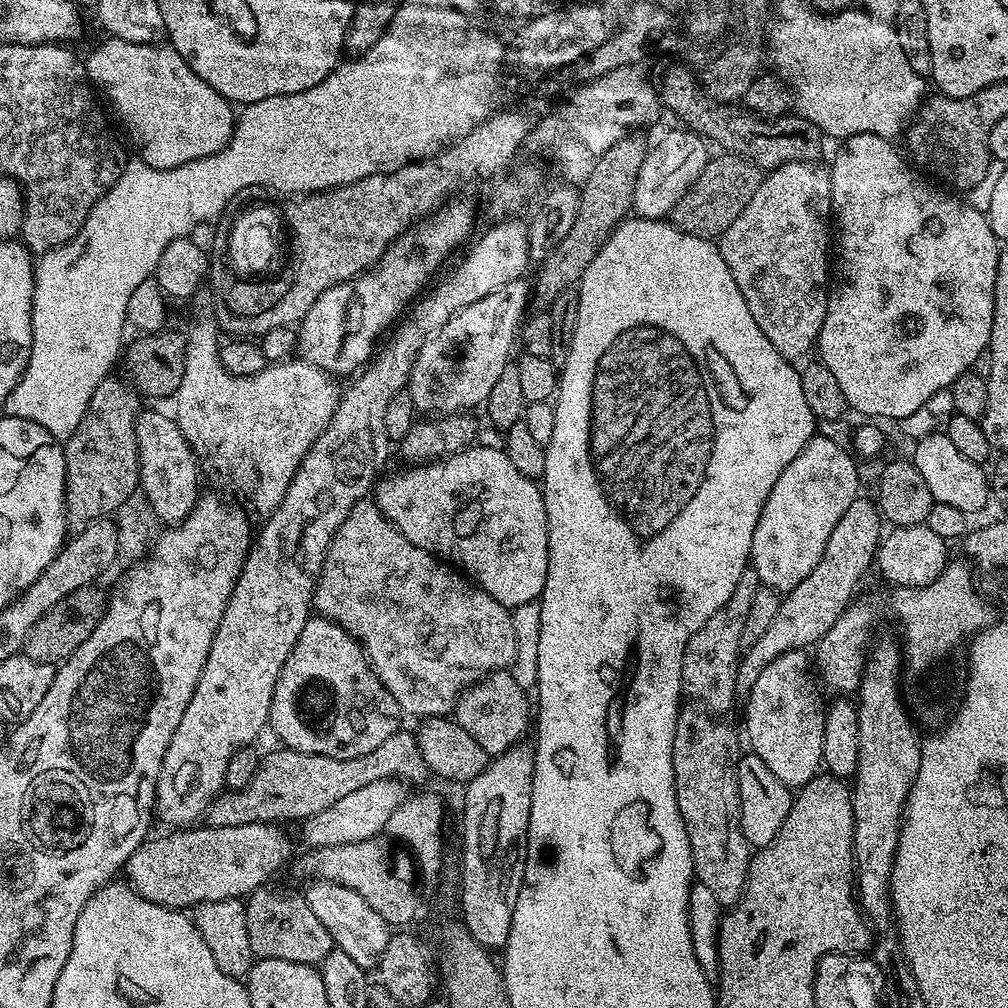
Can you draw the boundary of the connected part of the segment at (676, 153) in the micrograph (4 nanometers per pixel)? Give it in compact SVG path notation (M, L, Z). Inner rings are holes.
M676 126L673 132L666 133L657 144L653 143L634 182L632 212L637 217L649 220L667 217L678 198L682 198L682 194L686 194L686 190L694 186L698 174L702 174L702 170L707 166L710 159L708 148L709 141L683 126Z

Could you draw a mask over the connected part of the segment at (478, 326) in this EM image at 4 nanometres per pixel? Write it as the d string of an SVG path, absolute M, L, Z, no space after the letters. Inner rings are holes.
M521 278L502 286L494 294L486 294L486 298L478 298L478 302L470 302L470 306L458 310L454 318L442 326L442 330L430 336L422 350L418 350L418 358L414 362L406 389L416 404L417 413L464 414L472 410L475 404L483 405L494 382L498 380L498 374L502 374L510 362L511 356L508 355L512 352L512 344L514 348L517 343L521 323L529 308L530 284L527 279Z

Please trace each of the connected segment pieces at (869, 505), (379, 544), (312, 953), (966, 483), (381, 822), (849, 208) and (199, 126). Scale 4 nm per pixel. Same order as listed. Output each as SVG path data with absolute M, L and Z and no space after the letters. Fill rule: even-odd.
M857 498L850 502L846 514L838 518L838 526L830 534L830 542L826 542L826 550L822 550L822 558L798 586L783 593L778 614L770 627L762 633L762 638L754 642L754 646L743 649L738 670L736 671L736 695L747 698L754 682L758 682L758 674L766 670L770 662L774 662L786 652L807 649L820 643L820 639L842 618L842 614L853 603L857 595L856 586L864 576L864 571L873 565L876 549L880 547L882 517L875 499ZM809 644L809 646L807 645Z
M365 498L359 500L350 510L343 526L334 534L334 538L328 547L328 554L324 557L324 571L319 580L316 581L316 590L312 593L312 603L315 611L332 620L338 626L342 626L351 636L360 643L368 658L368 665L374 670L374 674L394 694L394 702L398 702L401 713L405 717L420 716L448 716L455 709L456 700L477 680L483 680L492 672L507 669L516 658L516 644L514 627L511 626L512 613L504 608L490 594L480 589L480 585L473 582L467 575L461 574L453 565L441 562L437 557L430 555L426 550L414 546L414 542L407 540L392 523L390 523L378 510L375 499Z
M272 887L257 888L247 897L244 905L246 931L250 933L250 950L253 957L262 960L282 958L282 962L302 962L319 966L334 947L330 930L322 926L303 895L291 896L288 892L279 892Z
M940 430L934 431L917 439L914 446L916 449L910 455L910 463L918 470L918 474L922 474L935 503L955 506L965 514L973 514L972 512L987 506L988 500L990 501L990 480L985 469L970 462L970 458L965 458L955 448L954 442L950 442L947 434Z
M393 778L391 780L370 782L370 786L361 786L360 789L346 794L346 798L334 802L334 806L326 806L326 810L322 810L316 816L308 817L307 820L299 825L300 836L305 840L305 845L308 848L344 846L346 842L366 842L366 838L379 836L387 829L388 823L390 822L390 814L394 814L394 810L398 810L398 806L402 806L402 802L407 800L409 795L409 789L406 787L403 779Z
M859 132L853 136L847 137L843 141L844 144L836 152L836 157L830 163L830 171L832 174L832 181L830 182L830 190L832 191L832 214L831 219L834 221L834 256L836 252L836 272L834 268L834 275L830 280L830 287L828 289L828 305L826 306L826 318L822 322L822 330L820 331L820 338L818 341L818 356L819 363L826 366L826 370L830 370L830 374L834 374L834 379L838 381L838 386L842 389L842 394L846 394L846 402L849 409L854 413L861 412L864 418L879 418L881 421L893 420L899 422L904 419L906 415L910 415L918 409L925 407L927 399L931 397L934 392L942 390L943 388L951 389L954 378L958 378L963 372L969 371L973 367L975 359L978 358L982 352L987 349L990 342L990 330L992 329L992 322L994 320L994 282L996 281L996 271L998 270L998 258L1000 257L1001 241L997 240L994 230L990 230L988 225L988 218L985 213L979 212L974 206L968 204L967 199L958 197L951 191L945 190L943 187L937 186L931 179L923 180L906 161L900 157L900 152L895 148L893 141L878 134L870 134L869 132Z
M104 38L89 54L88 60L86 56L83 66L93 89L101 97L104 95L112 103L113 110L120 115L120 120L136 147L135 155L142 162L158 170L170 170L186 162L206 158L226 148L232 141L232 132L236 128L233 105L222 94L218 94L214 86L202 82L202 78L194 74L191 64L187 64L182 54L178 54L178 50L174 50L171 44L139 44Z

